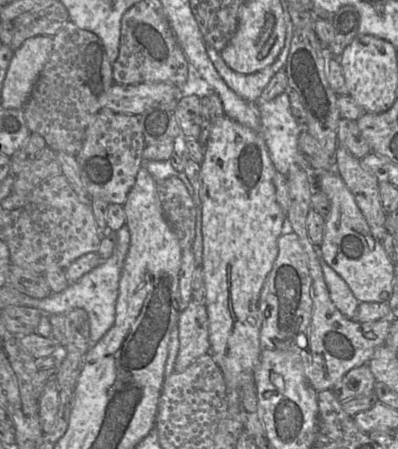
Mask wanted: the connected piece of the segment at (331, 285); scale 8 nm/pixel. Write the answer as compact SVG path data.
M320 258L320 264L331 301L347 319L356 320L360 302L347 283L322 258Z

